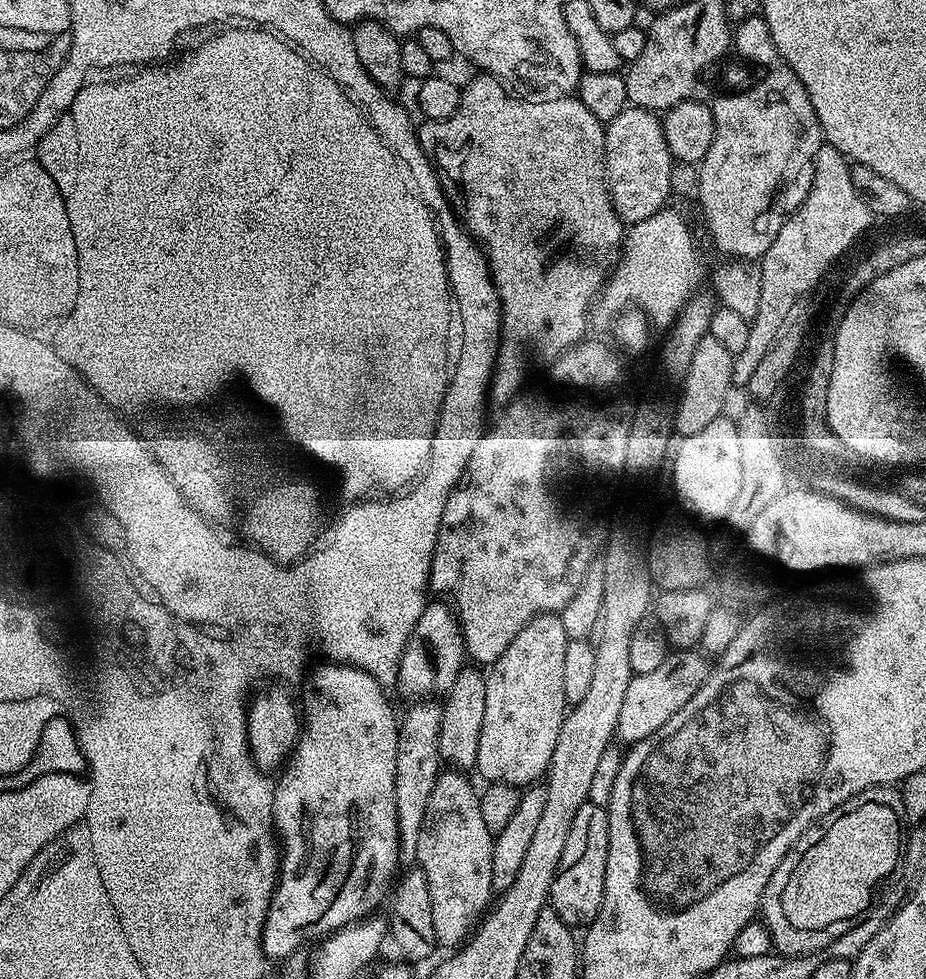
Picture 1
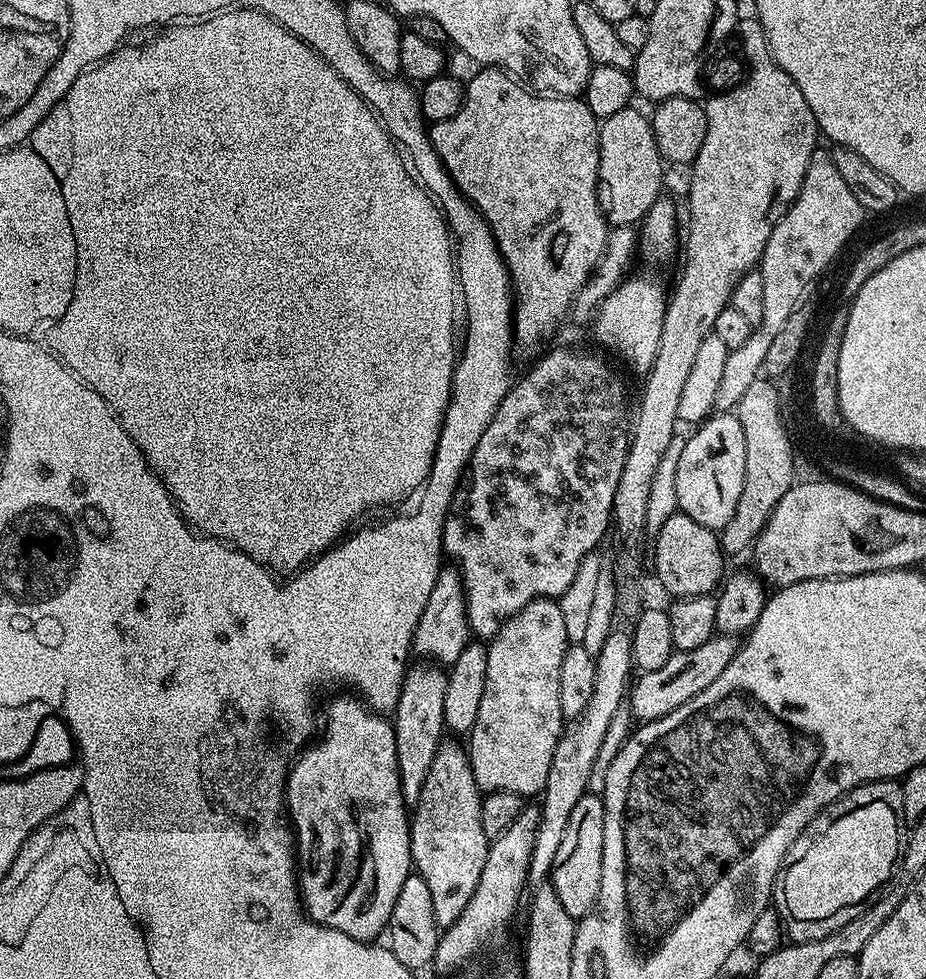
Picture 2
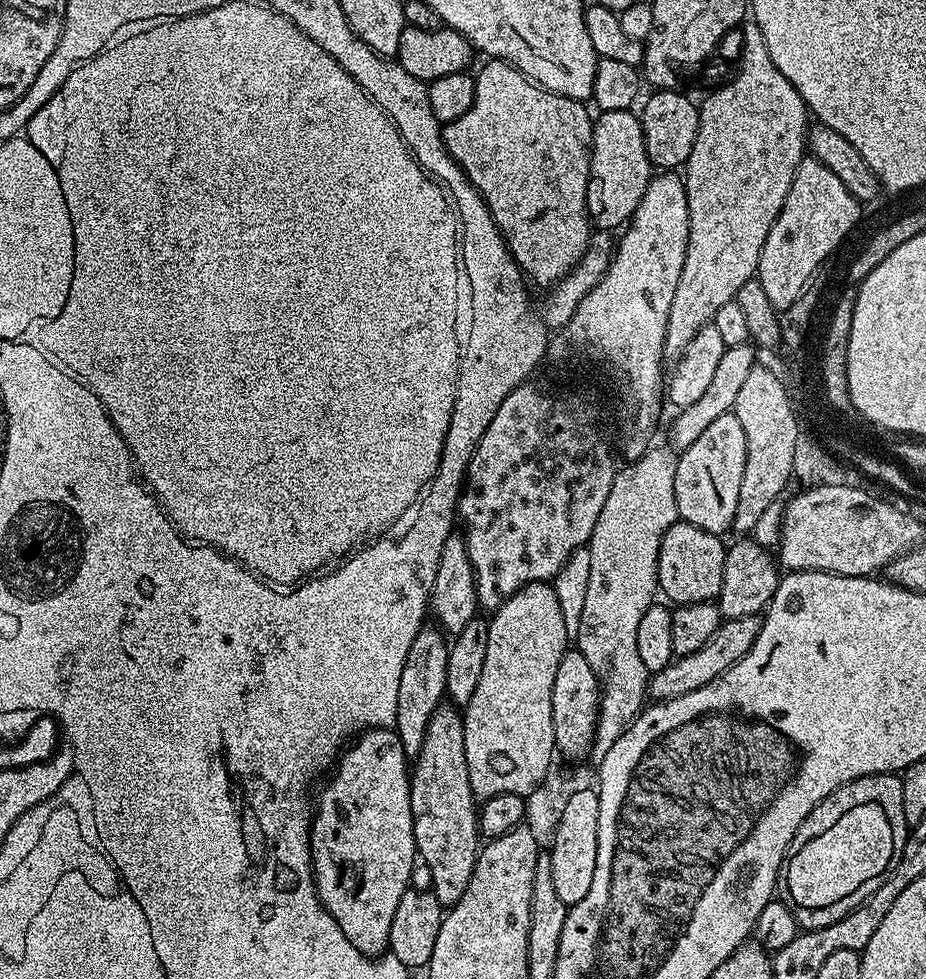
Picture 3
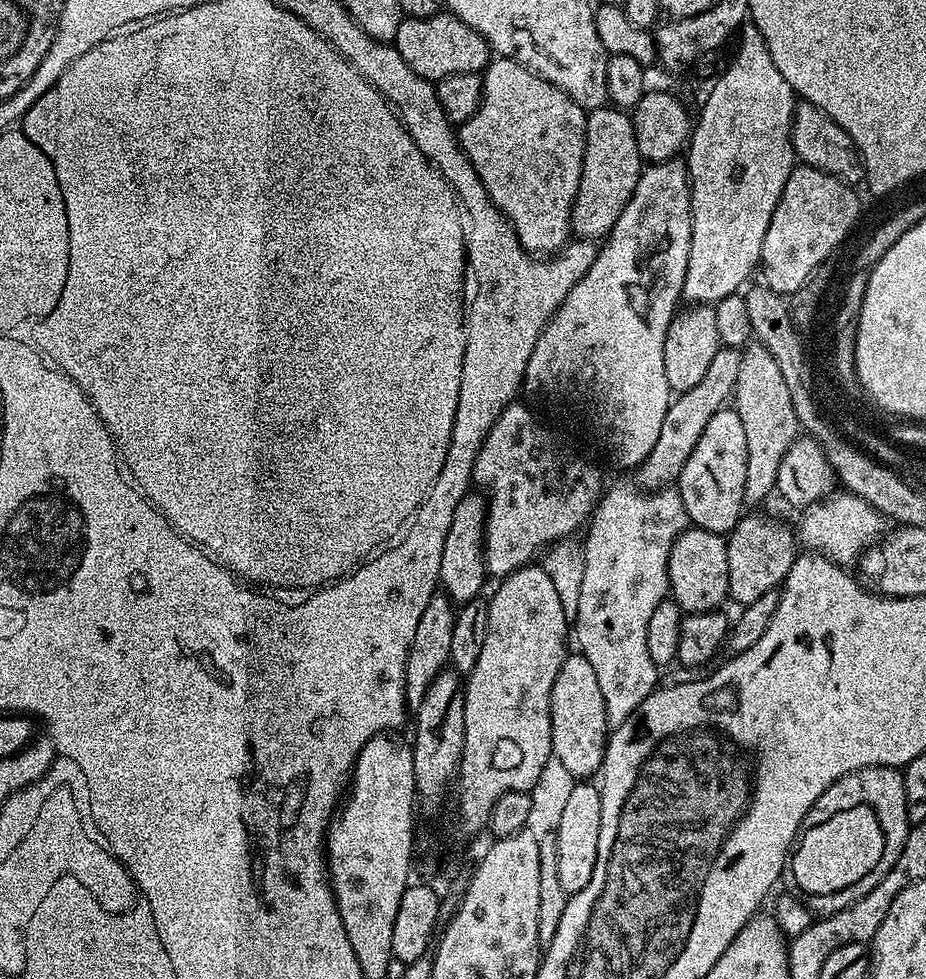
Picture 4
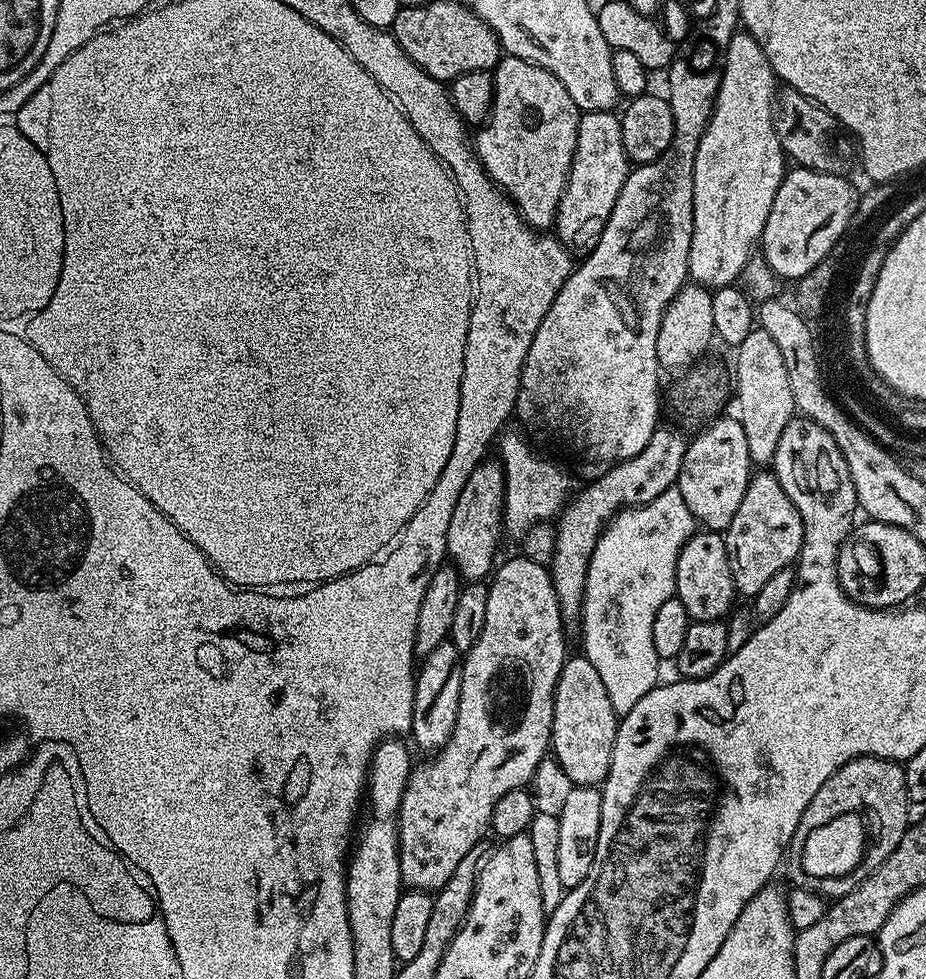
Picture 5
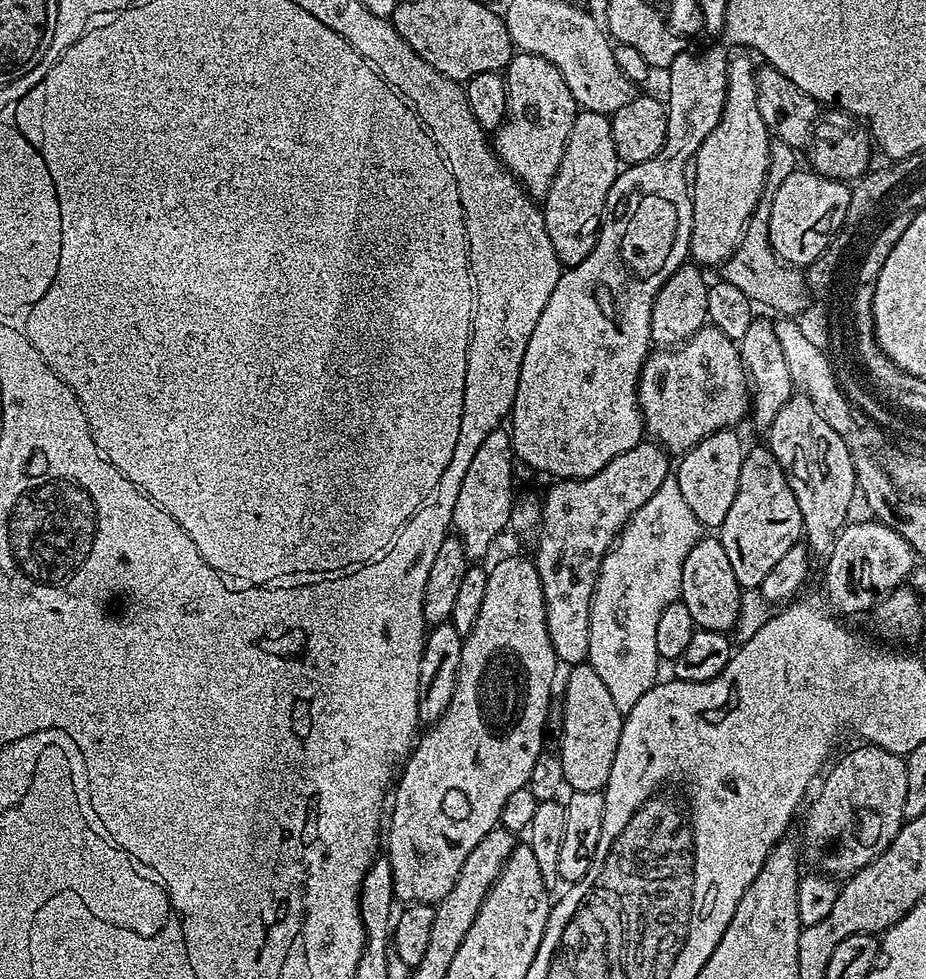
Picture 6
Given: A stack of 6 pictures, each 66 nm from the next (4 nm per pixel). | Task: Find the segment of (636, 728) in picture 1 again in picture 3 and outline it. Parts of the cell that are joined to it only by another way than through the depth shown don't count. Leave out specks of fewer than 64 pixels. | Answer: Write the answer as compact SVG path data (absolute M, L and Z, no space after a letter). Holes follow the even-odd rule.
M760 616L724 620L710 638L710 642L706 642L706 646L702 646L702 650L694 650L694 654L677 656L662 671L651 673L648 682L648 696L656 702L673 700L682 694L690 694L694 690L714 682L714 678L718 678L726 670L730 670L730 666L739 662L748 653L750 646L754 646L760 633L761 623Z

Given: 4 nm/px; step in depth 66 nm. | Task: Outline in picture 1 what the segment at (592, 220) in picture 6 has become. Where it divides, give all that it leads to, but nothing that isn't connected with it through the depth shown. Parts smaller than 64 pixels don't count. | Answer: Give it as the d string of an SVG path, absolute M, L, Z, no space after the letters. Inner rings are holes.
M629 106L606 125L604 169L608 175L608 192L612 196L612 209L625 225L642 222L666 207L672 192L672 166L674 159L657 113Z

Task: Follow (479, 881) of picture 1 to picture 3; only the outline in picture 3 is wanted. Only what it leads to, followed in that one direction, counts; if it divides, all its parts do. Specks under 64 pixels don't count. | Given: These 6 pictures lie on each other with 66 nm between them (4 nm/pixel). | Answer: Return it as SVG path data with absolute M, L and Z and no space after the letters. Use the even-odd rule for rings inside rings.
M442 704L431 716L427 726L426 739L422 750L415 757L414 769L409 775L411 782L411 820L414 822L414 842L419 859L428 867L428 876L432 879L430 891L436 895L442 906L451 906L459 902L466 894L466 886L474 874L476 857L482 847L479 829L479 815L476 797L470 786L469 767L466 765L464 720L461 713L450 704Z

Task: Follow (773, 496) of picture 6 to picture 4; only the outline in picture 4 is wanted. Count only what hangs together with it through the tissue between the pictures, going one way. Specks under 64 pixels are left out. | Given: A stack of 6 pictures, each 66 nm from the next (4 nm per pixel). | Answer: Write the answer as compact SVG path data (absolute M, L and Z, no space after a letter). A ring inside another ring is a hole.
M749 514L741 515L739 522L733 526L731 532L727 533L726 539L728 542L728 595L734 601L737 600L737 605L743 606L749 604L750 602L758 602L758 598L762 598L762 594L767 592L775 592L777 589L783 585L784 580L788 576L788 571L790 566L796 561L798 555L798 540L794 535L793 529L792 532L784 524L771 524L768 520L763 520L760 516L748 516Z

